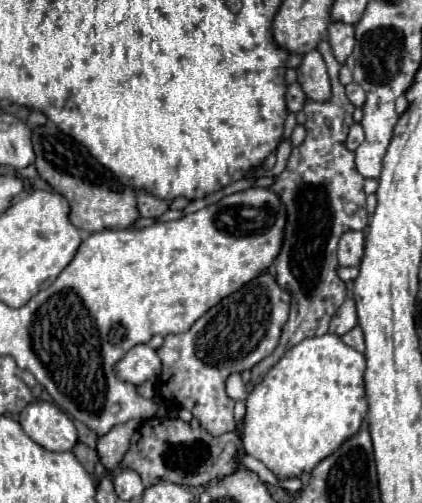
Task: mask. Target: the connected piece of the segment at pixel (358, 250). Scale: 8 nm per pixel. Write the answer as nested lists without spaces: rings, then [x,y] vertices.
[[[347,230],[339,240],[339,264],[341,266],[357,266],[363,256],[365,236],[363,232]]]

